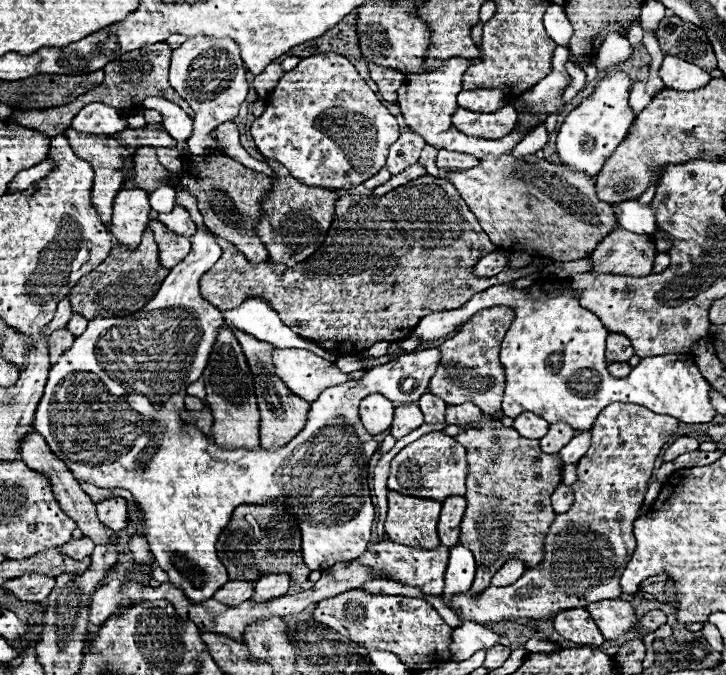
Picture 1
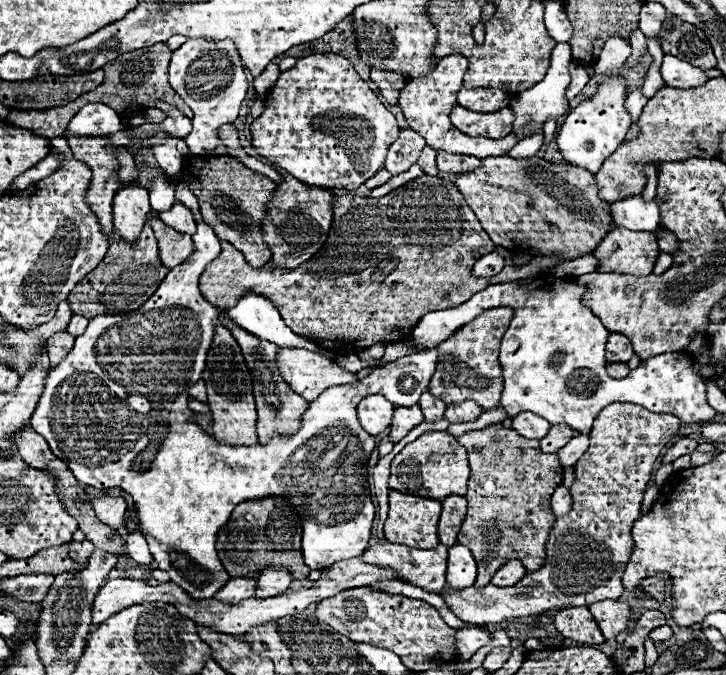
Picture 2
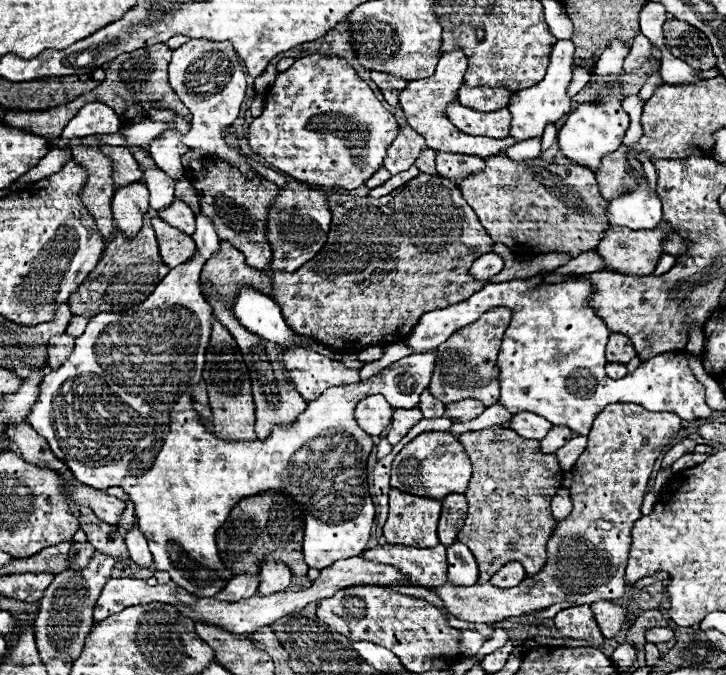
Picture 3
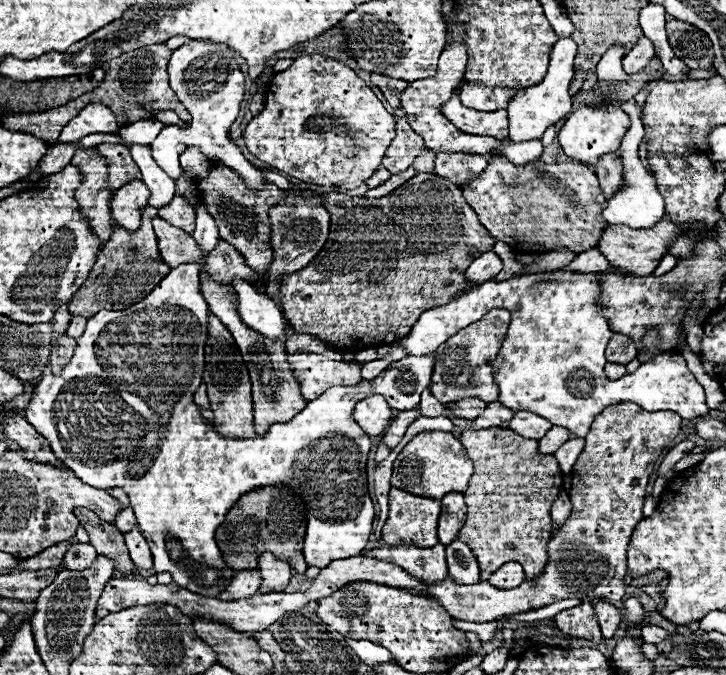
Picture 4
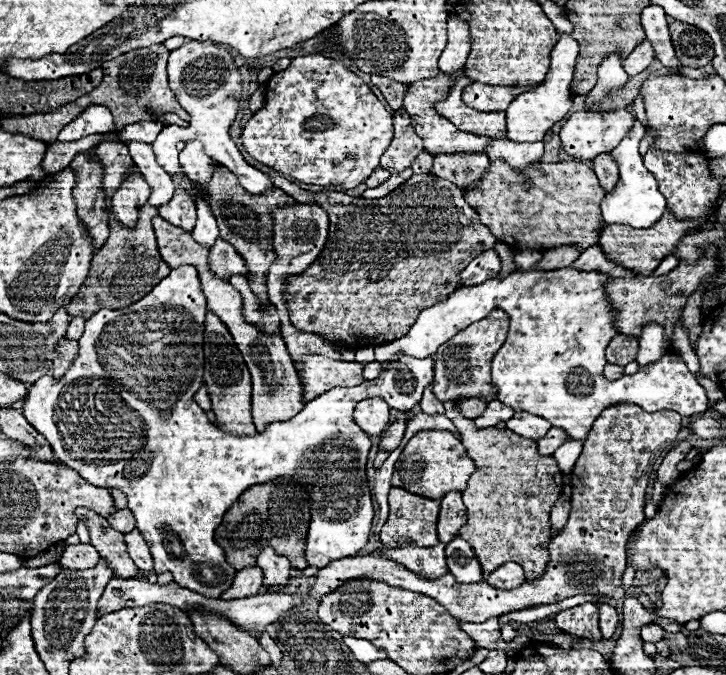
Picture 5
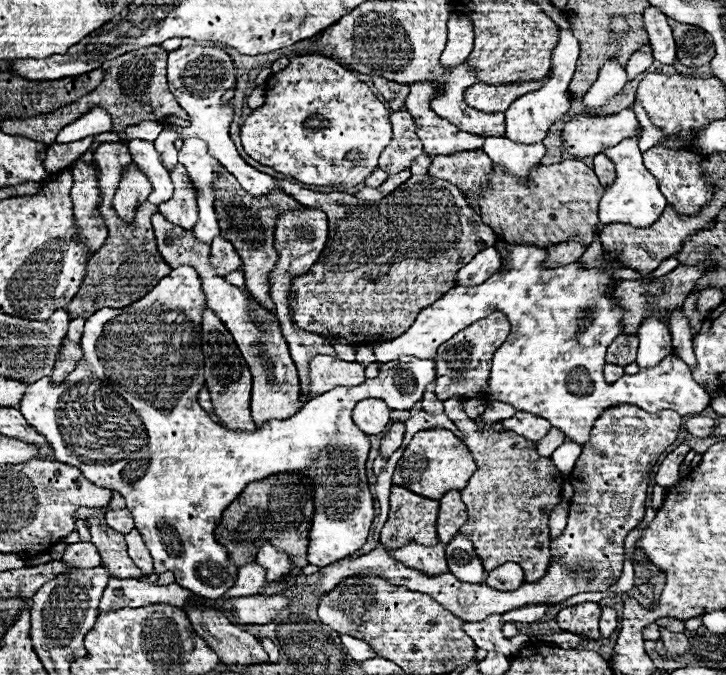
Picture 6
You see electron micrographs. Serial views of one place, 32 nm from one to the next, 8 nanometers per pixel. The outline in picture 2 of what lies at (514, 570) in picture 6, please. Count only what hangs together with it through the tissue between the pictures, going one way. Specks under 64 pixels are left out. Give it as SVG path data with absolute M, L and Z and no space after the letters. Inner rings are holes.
M510 560L494 574L490 584L494 584L494 586L514 586L524 576L524 572L526 572L526 568L522 566L520 560Z

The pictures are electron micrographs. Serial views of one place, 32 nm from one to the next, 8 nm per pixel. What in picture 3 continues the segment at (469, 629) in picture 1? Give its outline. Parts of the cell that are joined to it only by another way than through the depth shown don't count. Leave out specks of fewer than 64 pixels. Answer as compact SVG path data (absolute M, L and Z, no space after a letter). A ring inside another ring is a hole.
M460 630L460 654L462 658L472 658L480 648L482 644L488 640L486 636L482 636L480 632L476 630Z

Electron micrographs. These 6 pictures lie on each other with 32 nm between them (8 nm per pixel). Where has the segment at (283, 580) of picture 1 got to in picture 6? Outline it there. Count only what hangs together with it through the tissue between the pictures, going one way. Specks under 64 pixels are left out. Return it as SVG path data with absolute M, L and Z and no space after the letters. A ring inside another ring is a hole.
M262 546L256 562L266 570L266 584L270 582L280 582L288 576L288 572L292 570L292 562L286 554L280 554L274 546Z

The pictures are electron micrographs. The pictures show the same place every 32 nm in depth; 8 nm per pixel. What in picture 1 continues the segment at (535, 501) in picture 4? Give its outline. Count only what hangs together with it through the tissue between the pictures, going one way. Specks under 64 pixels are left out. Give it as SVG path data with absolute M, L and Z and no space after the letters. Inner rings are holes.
M446 414L448 424L472 428L462 430L456 440L466 448L466 462L468 462L468 476L466 476L466 512L460 524L460 544L468 546L476 558L476 578L470 586L470 592L482 594L488 586L492 576L504 566L504 562L512 558L520 558L528 568L536 566L544 556L544 538L552 518L556 516L550 506L550 494L562 482L562 458L560 454L544 454L538 442L528 442L520 438L516 430L506 428L500 420L484 420L484 414Z

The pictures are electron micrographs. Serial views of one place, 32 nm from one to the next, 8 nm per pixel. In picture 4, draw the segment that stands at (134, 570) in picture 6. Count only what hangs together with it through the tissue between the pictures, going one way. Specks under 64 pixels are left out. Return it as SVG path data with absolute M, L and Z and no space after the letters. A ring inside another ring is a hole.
M74 508L72 512L78 516L82 526L86 528L90 544L96 548L98 554L106 554L108 558L112 558L116 562L116 570L120 570L120 572L134 570L134 564L130 560L126 544L124 544L124 536L116 526L100 520L88 508Z

